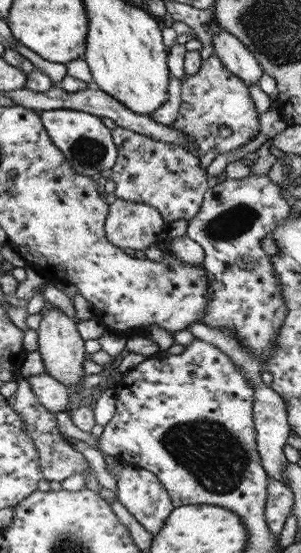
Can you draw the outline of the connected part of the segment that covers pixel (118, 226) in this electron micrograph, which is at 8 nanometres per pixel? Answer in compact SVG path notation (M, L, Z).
M115 199L114 203L108 205L104 234L107 241L121 251L145 251L146 247L152 247L164 226L160 213L154 207Z

